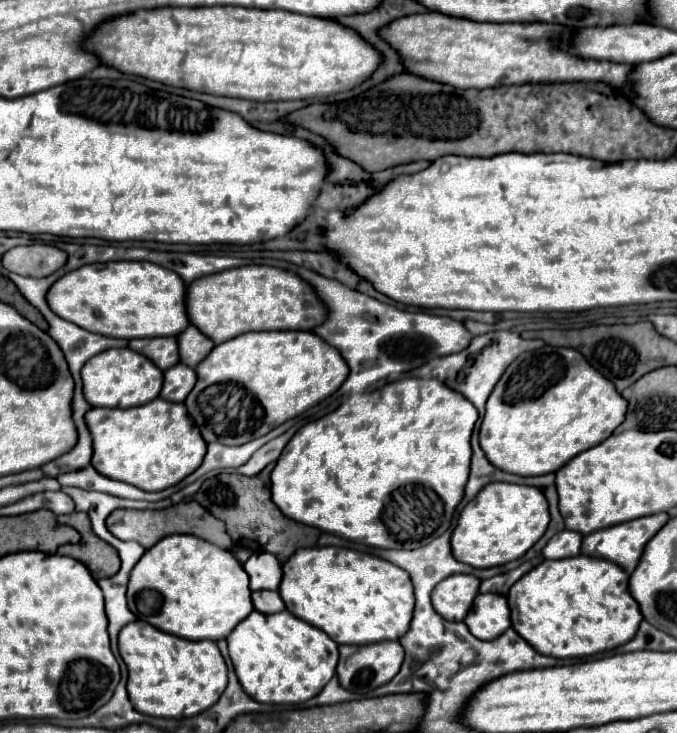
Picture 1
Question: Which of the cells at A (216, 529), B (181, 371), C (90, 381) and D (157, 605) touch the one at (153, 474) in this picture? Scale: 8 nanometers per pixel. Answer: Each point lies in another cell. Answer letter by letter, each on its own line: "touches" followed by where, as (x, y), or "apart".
A: apart
B: touches (170, 402)
C: touches (126, 407)
D: apart

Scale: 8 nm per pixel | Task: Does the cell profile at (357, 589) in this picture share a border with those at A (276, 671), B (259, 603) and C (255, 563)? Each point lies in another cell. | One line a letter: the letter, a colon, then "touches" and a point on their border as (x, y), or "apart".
A: touches (313, 625)
B: touches (281, 599)
C: touches (281, 576)

